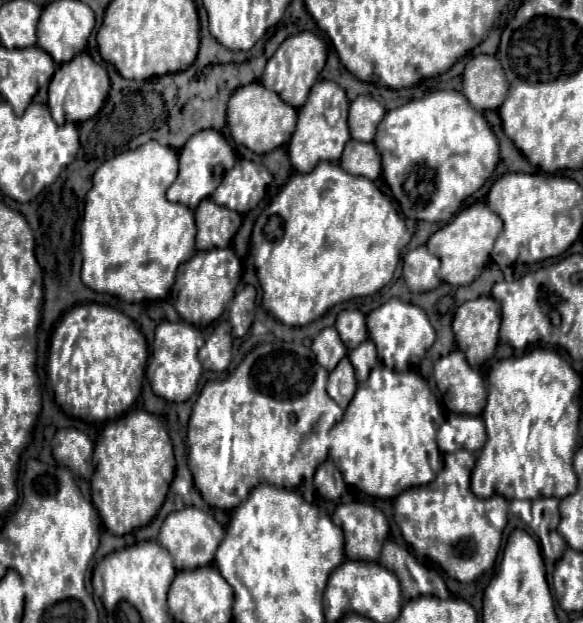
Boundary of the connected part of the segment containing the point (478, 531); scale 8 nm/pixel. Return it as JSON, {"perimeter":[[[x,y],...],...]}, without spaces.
{"perimeter":[[[466,449],[444,456],[444,469],[424,487],[408,489],[394,499],[394,519],[404,541],[416,555],[430,557],[450,577],[470,583],[488,571],[500,551],[502,531],[506,527],[508,501],[500,495],[480,499],[470,491],[470,471],[474,455]]]}

